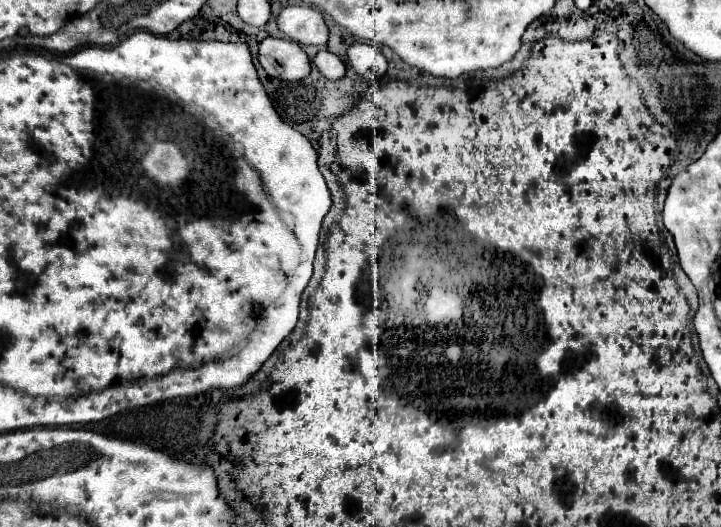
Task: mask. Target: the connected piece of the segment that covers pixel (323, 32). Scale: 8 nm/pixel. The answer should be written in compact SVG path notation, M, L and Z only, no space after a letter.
M286 6L276 18L278 30L284 32L292 42L324 46L328 42L328 28L320 10L312 6Z

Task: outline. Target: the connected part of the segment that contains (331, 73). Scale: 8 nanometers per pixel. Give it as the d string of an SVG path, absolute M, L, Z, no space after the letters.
M320 50L316 54L316 58L314 58L314 64L320 70L320 74L330 78L330 80L340 80L344 76L344 72L346 72L344 62L336 54L332 54L328 50Z

